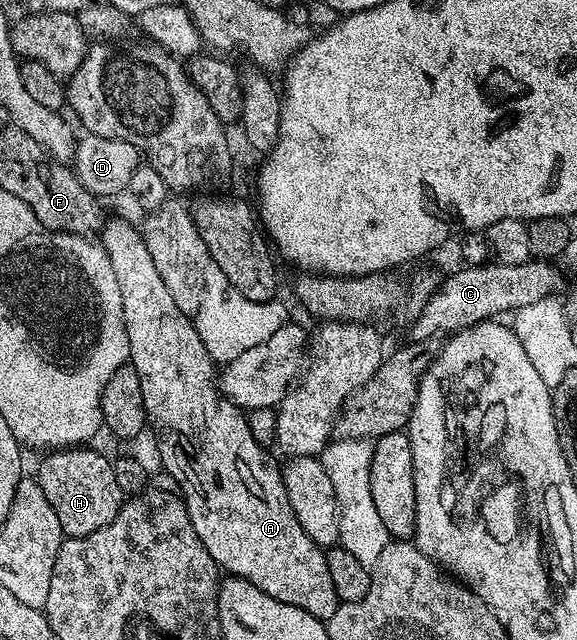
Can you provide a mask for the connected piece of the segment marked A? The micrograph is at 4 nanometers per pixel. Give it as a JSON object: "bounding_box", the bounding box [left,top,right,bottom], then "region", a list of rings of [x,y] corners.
{"bounding_box":[100,216,340,623],"region":[[[107,216],[100,230],[100,244],[108,255],[110,270],[115,273],[116,283],[120,287],[124,327],[130,344],[128,364],[134,368],[136,375],[140,375],[140,391],[144,394],[144,407],[146,408],[146,419],[149,428],[151,430],[153,428],[158,429],[158,457],[162,460],[163,467],[178,480],[179,487],[177,486],[177,488],[180,490],[182,500],[186,503],[186,510],[192,519],[192,527],[196,527],[196,535],[200,539],[200,543],[204,543],[208,555],[212,555],[212,559],[218,564],[219,570],[235,577],[243,577],[248,583],[260,587],[260,591],[272,595],[272,599],[280,599],[280,603],[300,607],[300,611],[308,611],[308,615],[312,615],[317,621],[323,623],[330,621],[332,615],[336,615],[340,602],[336,595],[336,587],[332,587],[332,579],[328,576],[328,563],[326,562],[323,546],[318,545],[312,539],[308,539],[304,527],[300,527],[300,523],[292,511],[292,505],[288,503],[288,491],[284,491],[282,469],[270,458],[271,450],[265,445],[256,443],[256,439],[252,439],[252,431],[248,431],[246,413],[239,409],[237,405],[233,405],[227,397],[223,397],[221,388],[216,384],[215,362],[211,361],[210,353],[200,339],[198,328],[194,326],[191,314],[180,311],[180,307],[176,307],[168,287],[164,284],[164,279],[160,279],[160,271],[156,271],[156,263],[152,260],[152,255],[148,251],[148,243],[144,243],[139,226],[137,224],[133,225],[130,221],[125,221],[122,217]]]}

